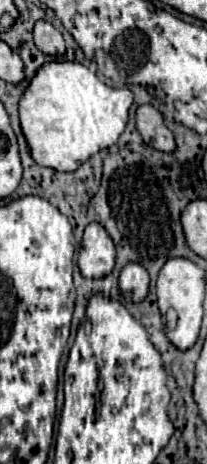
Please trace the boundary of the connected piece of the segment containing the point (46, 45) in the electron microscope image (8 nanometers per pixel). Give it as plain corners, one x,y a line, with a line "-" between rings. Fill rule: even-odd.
40,20
34,24
34,44
38,46
38,50
42,50
44,54
50,54
50,56
62,56
66,52
60,30
56,30
46,20

